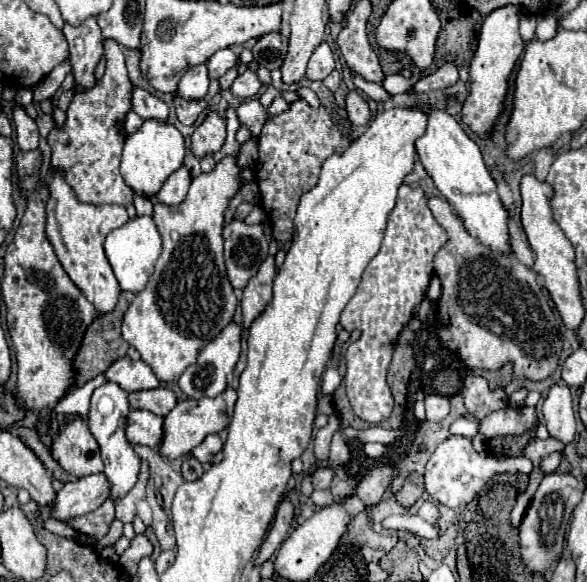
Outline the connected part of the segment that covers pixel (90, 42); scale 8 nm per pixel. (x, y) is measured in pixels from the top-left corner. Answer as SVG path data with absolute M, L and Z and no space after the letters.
M94 18L84 20L78 26L72 26L64 22L62 28L68 46L70 46L70 64L74 74L74 90L84 92L88 88L94 88L98 84L98 78L94 76L96 64L104 52L100 28Z

